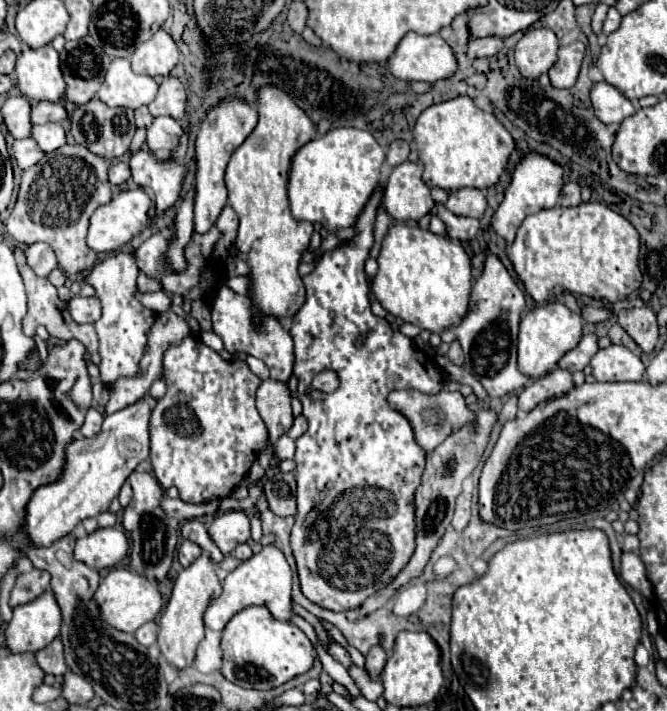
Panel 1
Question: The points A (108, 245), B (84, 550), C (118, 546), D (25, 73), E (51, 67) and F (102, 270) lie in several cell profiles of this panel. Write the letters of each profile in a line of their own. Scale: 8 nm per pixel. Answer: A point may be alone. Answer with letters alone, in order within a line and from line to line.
A
B C
D E
F

